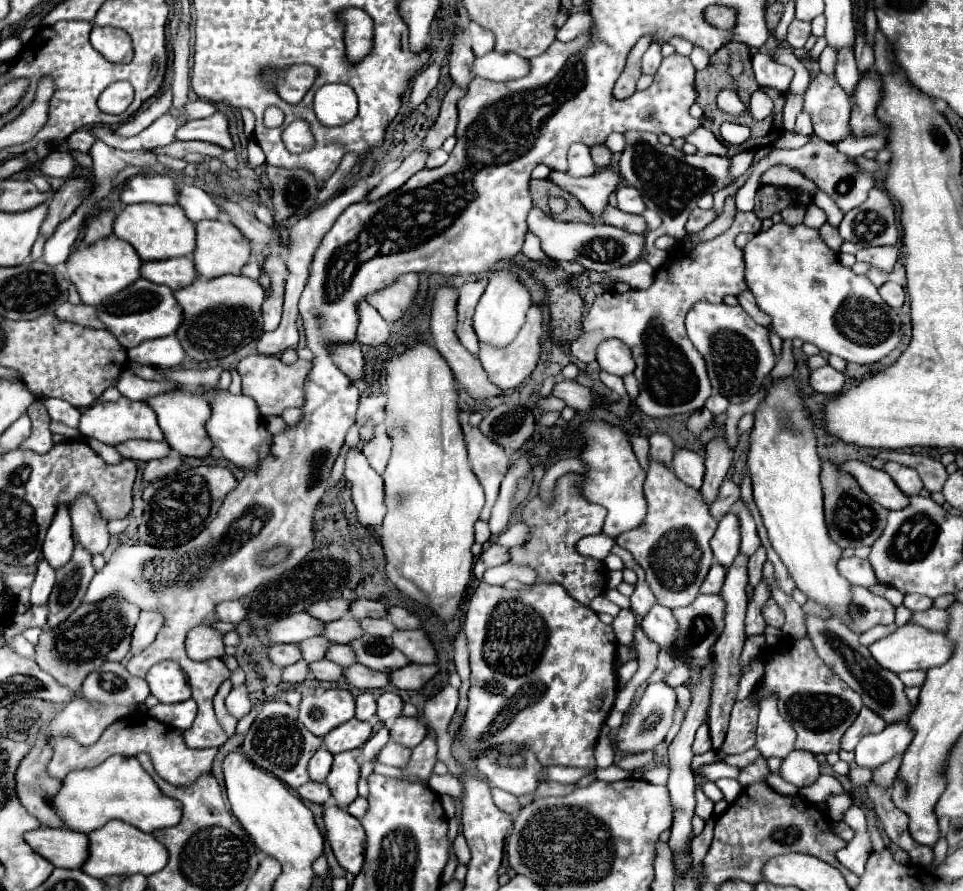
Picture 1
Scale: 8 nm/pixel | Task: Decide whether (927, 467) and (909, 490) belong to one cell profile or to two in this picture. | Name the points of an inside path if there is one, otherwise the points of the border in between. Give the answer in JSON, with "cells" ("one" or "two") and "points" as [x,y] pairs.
{"cells":"two","points":[[885,461],[898,462],[898,464],[903,464],[904,466],[916,470],[916,472],[920,475],[922,482],[924,483],[924,489]]}

